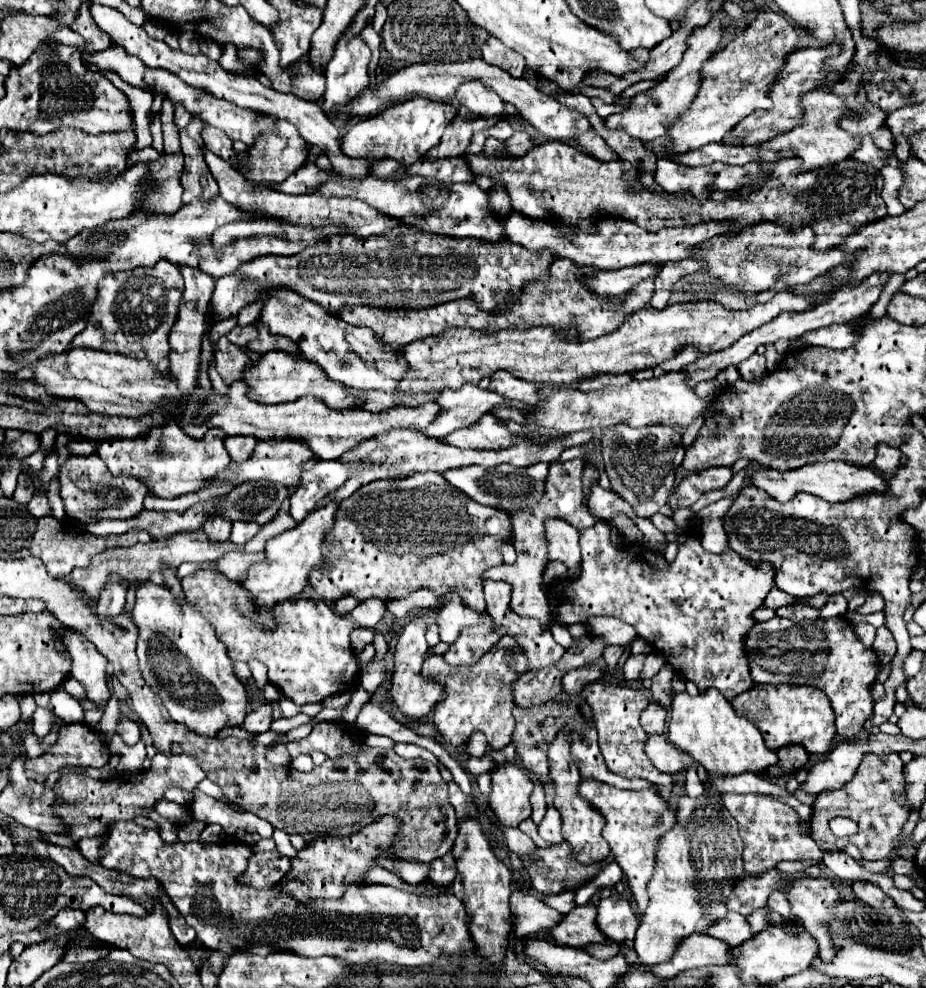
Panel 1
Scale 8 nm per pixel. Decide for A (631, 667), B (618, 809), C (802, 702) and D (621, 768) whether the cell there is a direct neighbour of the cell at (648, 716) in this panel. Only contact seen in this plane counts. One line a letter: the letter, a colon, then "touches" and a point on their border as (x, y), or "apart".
A: apart
B: apart
C: apart
D: touches (640, 722)

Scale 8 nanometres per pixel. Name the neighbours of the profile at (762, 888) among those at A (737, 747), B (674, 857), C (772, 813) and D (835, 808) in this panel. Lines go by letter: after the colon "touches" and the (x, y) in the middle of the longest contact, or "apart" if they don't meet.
A: apart
B: touches (731, 892)
C: touches (761, 873)
D: apart

